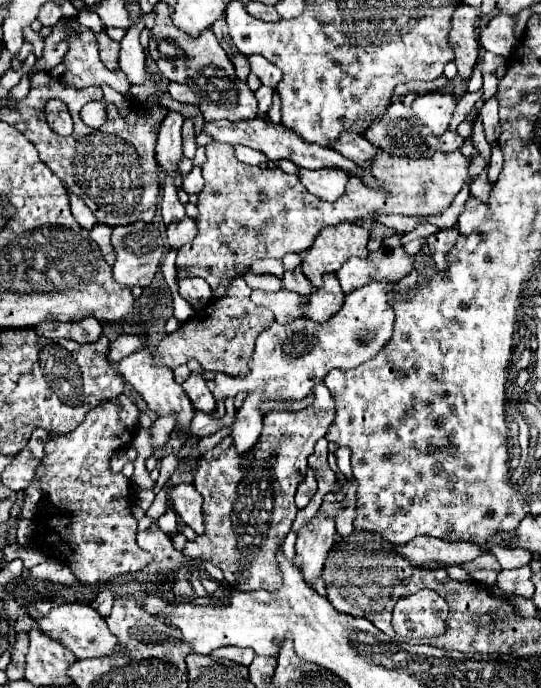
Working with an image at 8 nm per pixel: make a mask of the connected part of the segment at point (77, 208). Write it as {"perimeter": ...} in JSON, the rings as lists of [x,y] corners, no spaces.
{"perimeter":[[[69,194],[69,206],[73,212],[73,218],[87,230],[91,230],[95,226],[95,216],[91,216],[91,210],[83,204],[83,200],[79,200],[79,196]]]}

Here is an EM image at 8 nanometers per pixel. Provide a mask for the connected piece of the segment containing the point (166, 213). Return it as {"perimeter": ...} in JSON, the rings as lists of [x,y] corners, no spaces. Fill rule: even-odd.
{"perimeter":[[[165,178],[165,186],[163,186],[163,200],[161,200],[161,216],[165,226],[173,224],[173,222],[181,222],[185,218],[185,206],[179,202],[177,198],[177,188],[173,184],[173,178]]]}

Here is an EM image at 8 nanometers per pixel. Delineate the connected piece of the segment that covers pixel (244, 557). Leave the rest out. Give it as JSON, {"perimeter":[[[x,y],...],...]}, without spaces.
{"perimeter":[[[323,382],[315,386],[315,402],[299,412],[269,412],[259,442],[243,456],[237,454],[227,436],[213,450],[199,458],[195,488],[203,496],[205,534],[187,542],[183,554],[219,566],[225,582],[235,590],[275,590],[283,576],[277,564],[277,550],[295,520],[295,490],[307,472],[307,458],[315,442],[323,438],[335,420],[333,398]]]}

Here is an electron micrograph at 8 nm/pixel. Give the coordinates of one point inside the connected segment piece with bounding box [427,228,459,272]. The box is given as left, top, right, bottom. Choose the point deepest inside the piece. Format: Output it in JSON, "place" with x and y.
{"place":[439,244]}

